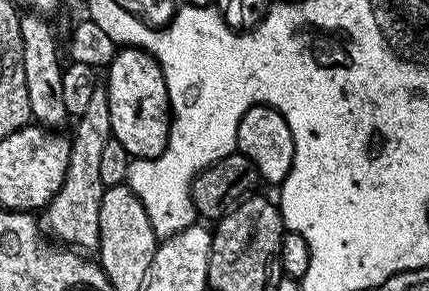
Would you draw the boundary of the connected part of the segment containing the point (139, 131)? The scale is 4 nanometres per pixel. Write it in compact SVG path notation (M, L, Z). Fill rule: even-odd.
M124 47L106 68L112 136L126 147L129 158L147 159L162 155L170 132L168 88L162 67L147 49Z

